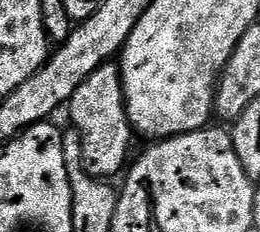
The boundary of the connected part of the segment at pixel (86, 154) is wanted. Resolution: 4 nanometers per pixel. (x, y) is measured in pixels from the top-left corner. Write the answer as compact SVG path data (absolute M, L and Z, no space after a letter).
M114 62L102 64L84 82L80 82L80 90L76 90L76 94L72 94L70 99L69 112L70 120L74 123L71 124L73 131L80 134L82 165L88 175L96 177L97 180L109 181L114 178L110 176L116 175L118 171L121 173L131 159L132 129L122 103L119 65Z

